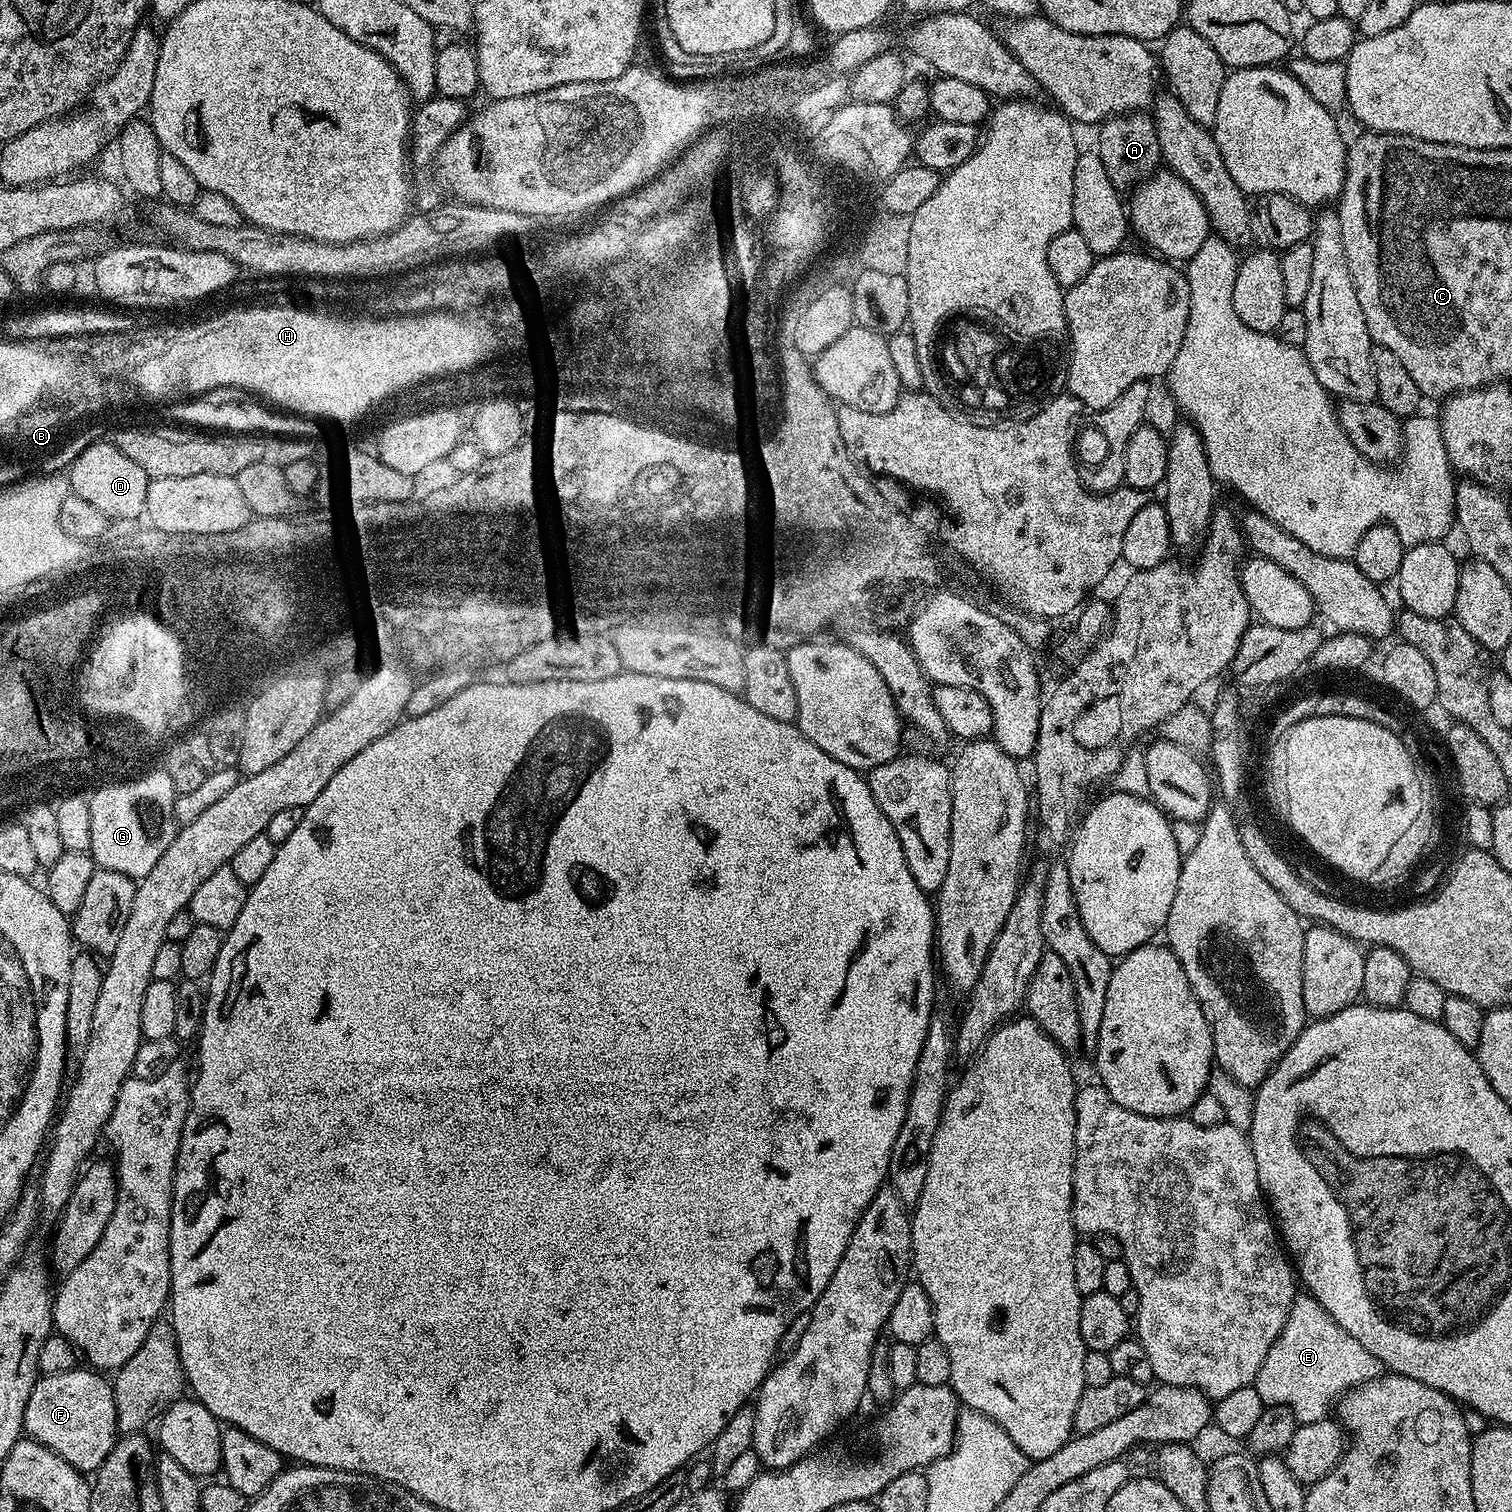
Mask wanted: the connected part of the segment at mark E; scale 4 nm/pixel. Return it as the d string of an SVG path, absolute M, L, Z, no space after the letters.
M1300 1294L1293 1300L1286 1322L1258 1370L1254 1387L1265 1406L1286 1406L1300 1424L1309 1424L1325 1419L1337 1397L1349 1388L1370 1382L1381 1372L1380 1360L1358 1338L1346 1334L1313 1296Z

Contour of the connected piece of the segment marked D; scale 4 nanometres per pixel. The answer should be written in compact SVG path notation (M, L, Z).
M97 442L78 454L67 469L66 475L71 495L82 498L94 506L102 515L116 520L132 520L146 509L149 476L138 462L130 462L122 450L118 450L111 442Z

